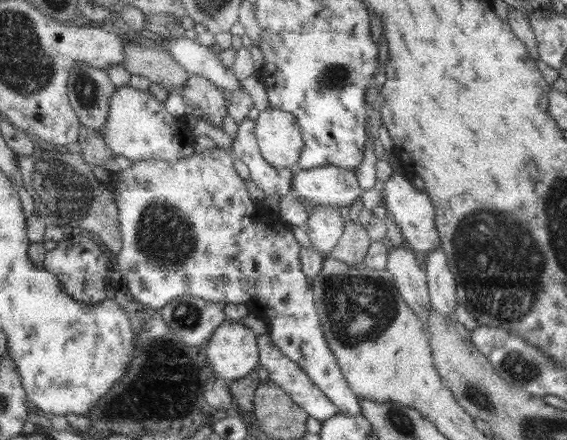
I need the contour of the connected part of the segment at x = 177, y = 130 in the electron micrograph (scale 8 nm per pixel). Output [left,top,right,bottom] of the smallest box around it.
[101,84,196,162]

